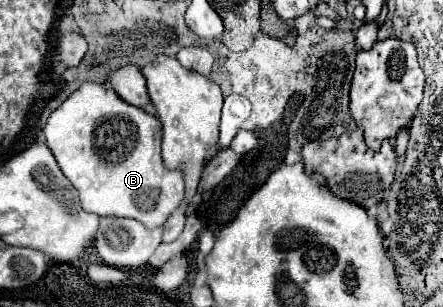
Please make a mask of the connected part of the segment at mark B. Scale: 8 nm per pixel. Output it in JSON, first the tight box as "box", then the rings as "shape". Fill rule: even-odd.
{"box":[44,84,184,230],"shape":[[[82,84],[50,114],[44,134],[62,174],[78,190],[78,202],[86,212],[134,218],[152,230],[162,226],[184,198],[184,176],[164,168],[160,156],[160,120],[120,100],[106,84]]]}

